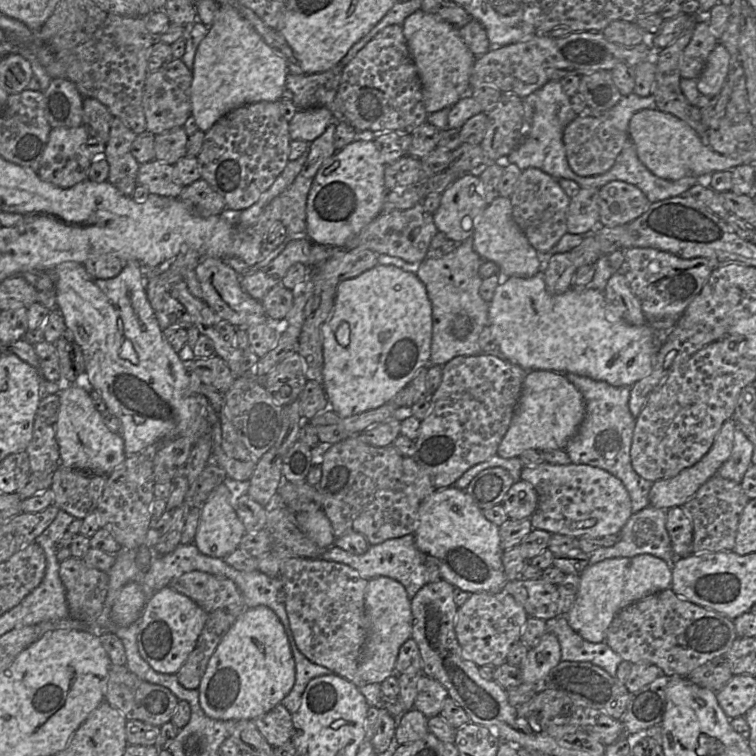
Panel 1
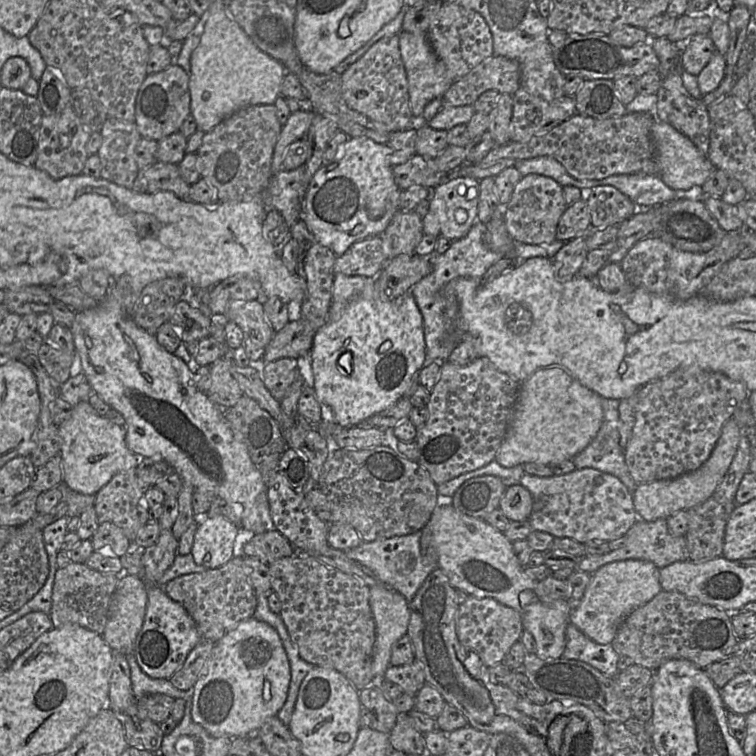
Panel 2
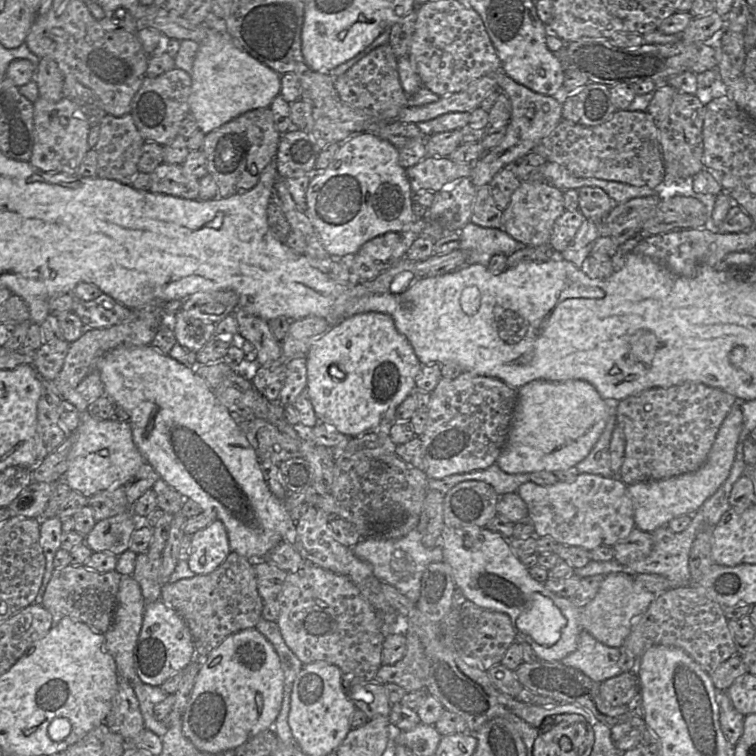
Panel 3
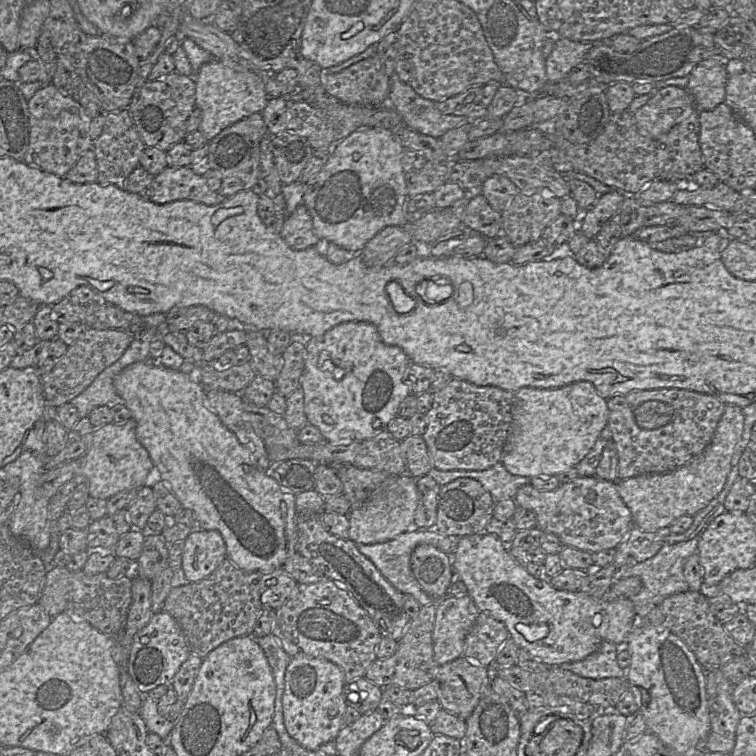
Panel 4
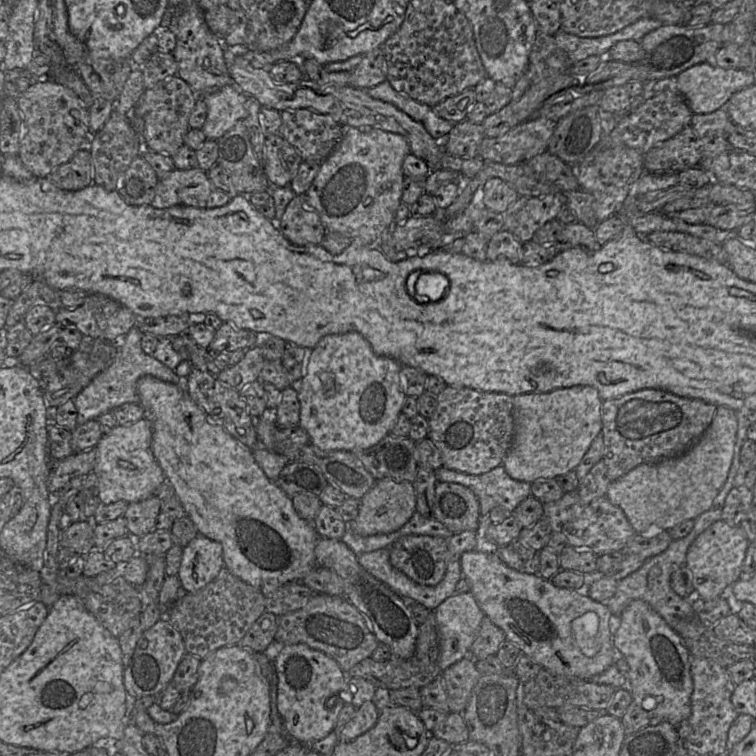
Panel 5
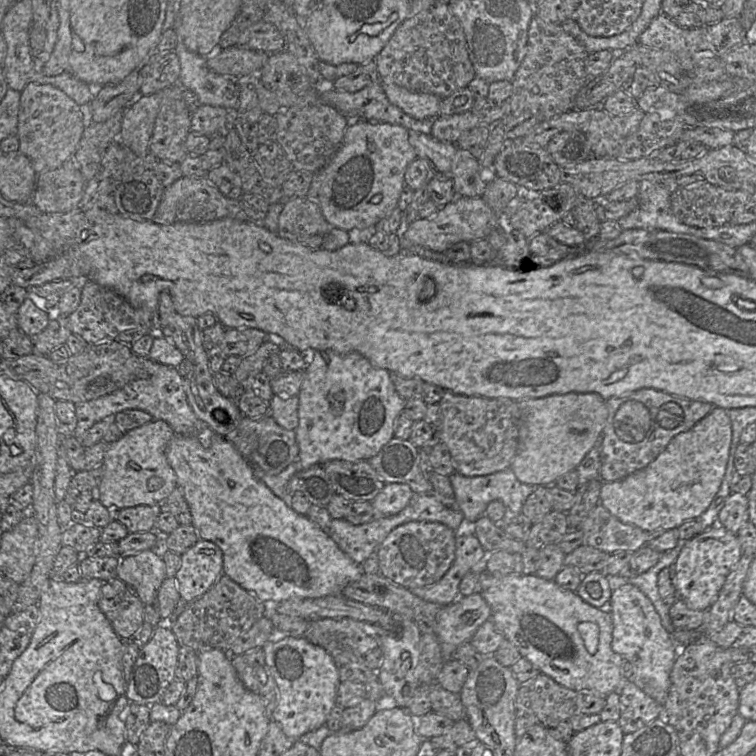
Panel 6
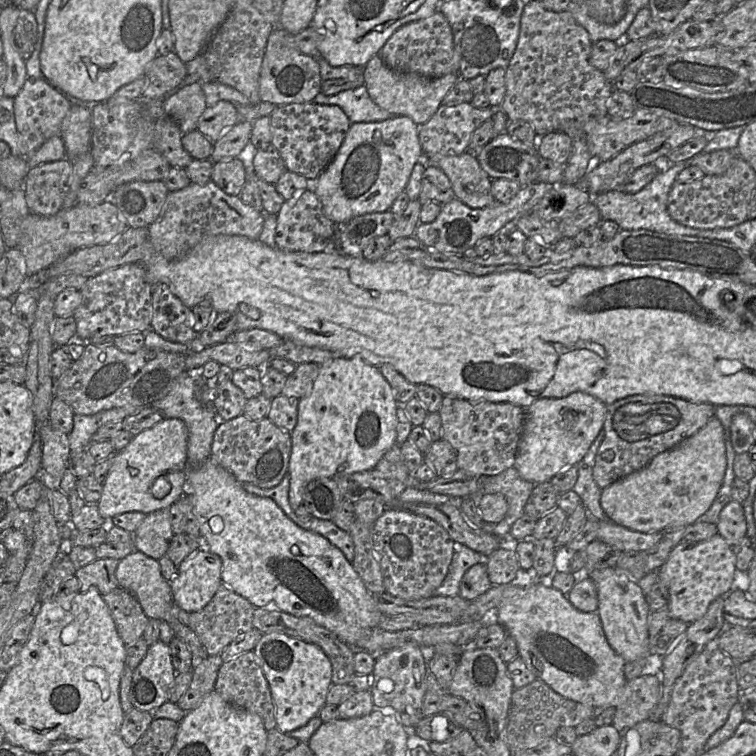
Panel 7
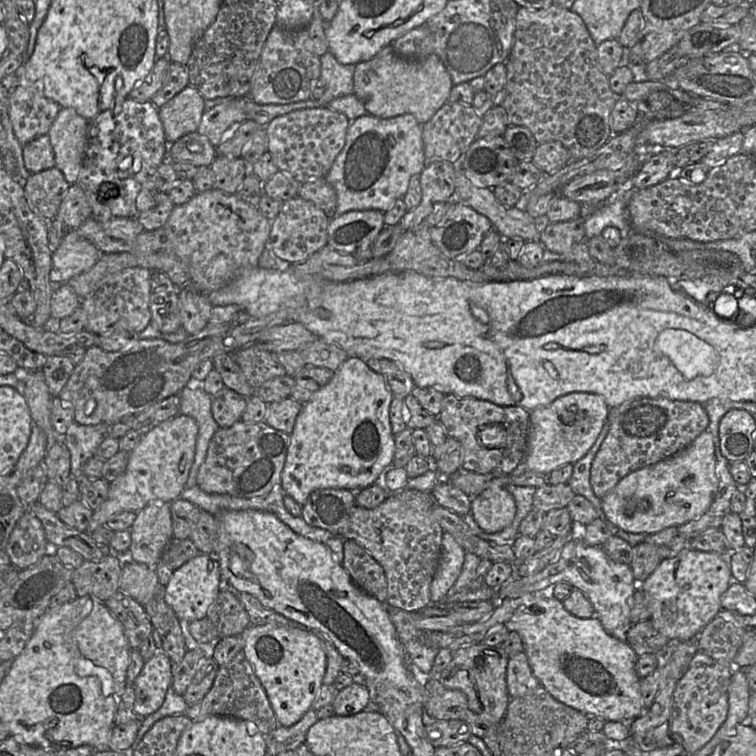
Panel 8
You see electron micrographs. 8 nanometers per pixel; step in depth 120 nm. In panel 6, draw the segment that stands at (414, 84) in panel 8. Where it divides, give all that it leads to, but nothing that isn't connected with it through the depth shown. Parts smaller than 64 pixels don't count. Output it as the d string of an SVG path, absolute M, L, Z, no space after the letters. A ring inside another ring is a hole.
M379 79L390 103L399 107L406 114L418 120L434 119L439 115L442 100L439 96L414 92L391 81Z

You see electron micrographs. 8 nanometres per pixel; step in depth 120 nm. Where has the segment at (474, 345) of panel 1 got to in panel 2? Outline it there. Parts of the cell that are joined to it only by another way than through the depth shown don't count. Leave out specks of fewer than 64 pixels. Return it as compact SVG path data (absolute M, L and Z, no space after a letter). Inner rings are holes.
M476 221L469 232L463 238L454 240L450 248L441 253L434 253L430 256L431 271L428 275L423 277L420 281L411 287L411 292L423 316L424 337L426 344L426 356L433 361L444 362L448 360L451 352L456 348L462 340L462 330L459 324L459 302L455 292L444 292L444 287L453 279L459 277L470 277L483 279L484 274L503 257L502 254L491 250L484 242L484 234L486 232L486 224L481 221Z

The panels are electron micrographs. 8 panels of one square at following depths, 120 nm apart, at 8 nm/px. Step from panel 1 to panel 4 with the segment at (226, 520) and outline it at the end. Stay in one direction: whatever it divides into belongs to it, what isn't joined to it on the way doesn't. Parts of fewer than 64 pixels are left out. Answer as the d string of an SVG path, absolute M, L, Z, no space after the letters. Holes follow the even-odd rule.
M195 528L184 541L182 570L189 582L210 576L227 557L225 541L217 530Z

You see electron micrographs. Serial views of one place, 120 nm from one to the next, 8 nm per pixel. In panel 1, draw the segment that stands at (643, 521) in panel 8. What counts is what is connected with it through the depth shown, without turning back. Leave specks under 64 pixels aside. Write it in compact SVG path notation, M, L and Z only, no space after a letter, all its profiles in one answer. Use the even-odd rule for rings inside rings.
M732 418L726 420L717 433L710 450L697 463L672 478L654 482L649 492L649 506L664 510L676 506L682 507L706 481L717 474L718 469L730 457L735 429L736 422Z

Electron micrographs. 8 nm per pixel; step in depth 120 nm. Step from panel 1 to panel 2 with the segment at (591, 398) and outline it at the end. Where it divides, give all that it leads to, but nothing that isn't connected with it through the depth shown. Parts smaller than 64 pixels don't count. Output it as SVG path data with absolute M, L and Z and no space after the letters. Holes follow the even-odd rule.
M601 397L603 422L590 444L573 459L576 469L593 468L617 477L631 493L637 483L625 463L625 454L620 446L620 400Z

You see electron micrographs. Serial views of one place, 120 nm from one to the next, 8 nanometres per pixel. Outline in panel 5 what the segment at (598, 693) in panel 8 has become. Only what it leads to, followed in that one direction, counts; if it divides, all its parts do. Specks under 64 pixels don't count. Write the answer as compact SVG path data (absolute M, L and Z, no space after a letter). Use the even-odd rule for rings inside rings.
M480 551L464 552L460 558L462 577L469 584L470 592L473 594L477 604L484 614L506 635L506 640L514 643L519 647L521 653L528 656L535 663L542 666L543 669L563 676L576 677L582 680L589 680L595 675L601 674L608 667L616 663L616 653L613 646L614 620L615 617L607 607L606 603L597 602L591 599L583 589L573 590L569 588L560 588L555 586L551 579L544 579L539 574L528 574L523 571L517 571L504 564L494 553L484 553Z

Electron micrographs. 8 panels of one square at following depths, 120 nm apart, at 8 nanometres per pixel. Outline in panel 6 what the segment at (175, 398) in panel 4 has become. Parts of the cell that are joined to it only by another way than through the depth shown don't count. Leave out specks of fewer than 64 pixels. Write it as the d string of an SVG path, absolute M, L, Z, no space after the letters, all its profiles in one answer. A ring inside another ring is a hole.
M203 427L194 435L175 434L166 447L167 460L177 477L177 485L182 490L186 502L189 505L193 518L192 525L196 529L199 539L215 543L223 553L223 574L228 576L243 589L252 593L270 609L271 604L276 604L292 598L316 599L331 595L341 595L343 589L351 582L361 578L363 570L361 564L357 564L344 553L331 537L316 523L305 515L300 515L277 497L261 480L254 476L253 466L238 452L234 445L225 437L215 433L209 427Z

